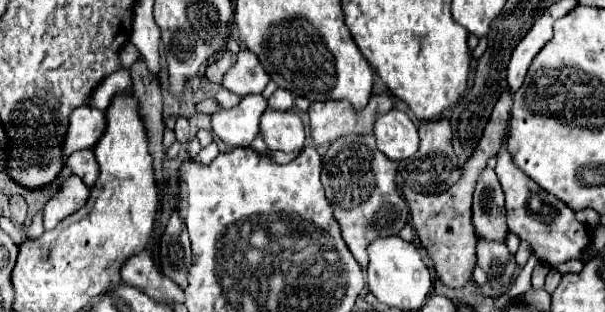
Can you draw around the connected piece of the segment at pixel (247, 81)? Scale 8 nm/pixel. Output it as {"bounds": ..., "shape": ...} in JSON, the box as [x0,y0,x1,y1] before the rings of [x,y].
{"bounds":[223,49,269,97],"shape":[[[247,49],[239,53],[237,63],[225,73],[223,79],[223,87],[237,93],[239,97],[249,93],[261,93],[267,83],[269,83],[267,71],[263,69],[259,59]]]}

